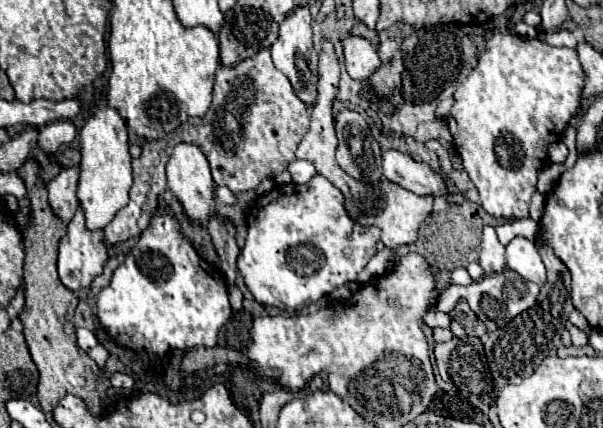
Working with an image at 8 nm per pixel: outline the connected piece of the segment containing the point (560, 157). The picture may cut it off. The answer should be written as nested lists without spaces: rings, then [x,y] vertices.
[[[560,140],[560,142],[554,142],[554,144],[548,148],[548,158],[550,158],[552,162],[564,162],[566,156],[568,156],[568,148],[564,146],[562,140]]]

